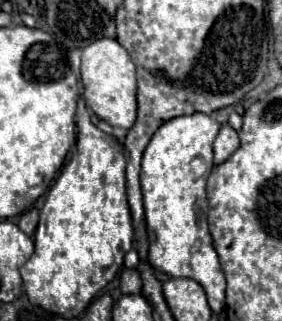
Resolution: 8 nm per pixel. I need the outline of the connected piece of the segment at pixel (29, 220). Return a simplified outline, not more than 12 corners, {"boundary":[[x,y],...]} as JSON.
{"boundary":[[36,208],[24,212],[18,220],[20,230],[34,234],[38,224]]}

